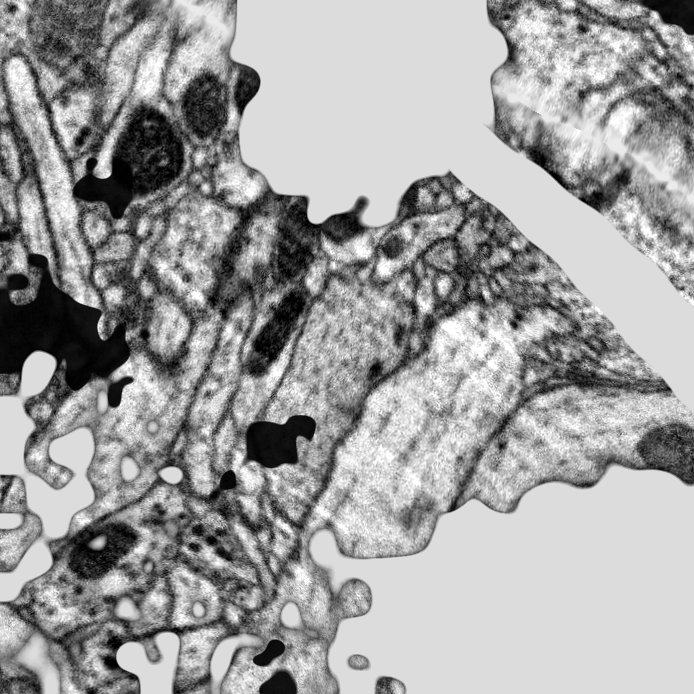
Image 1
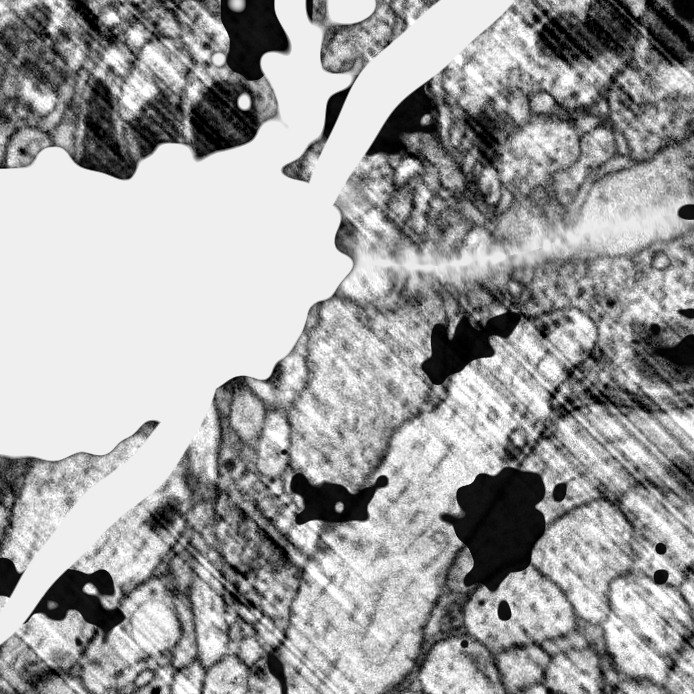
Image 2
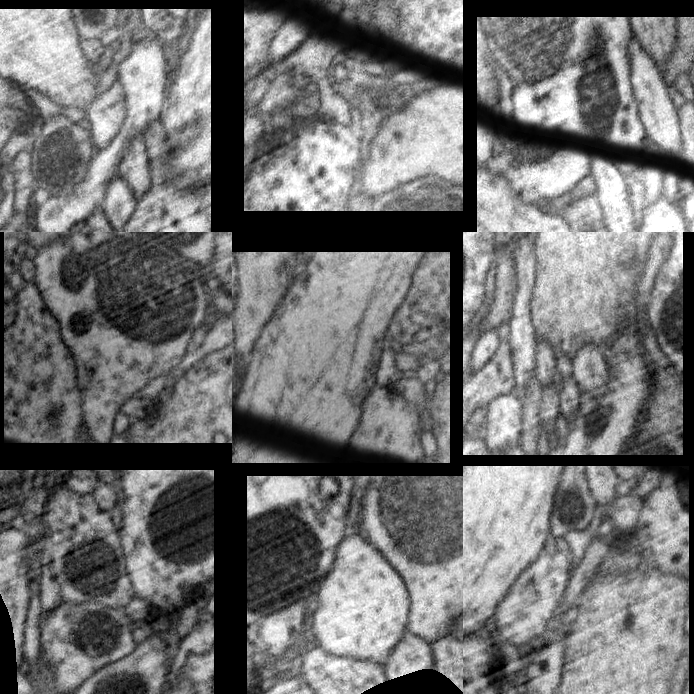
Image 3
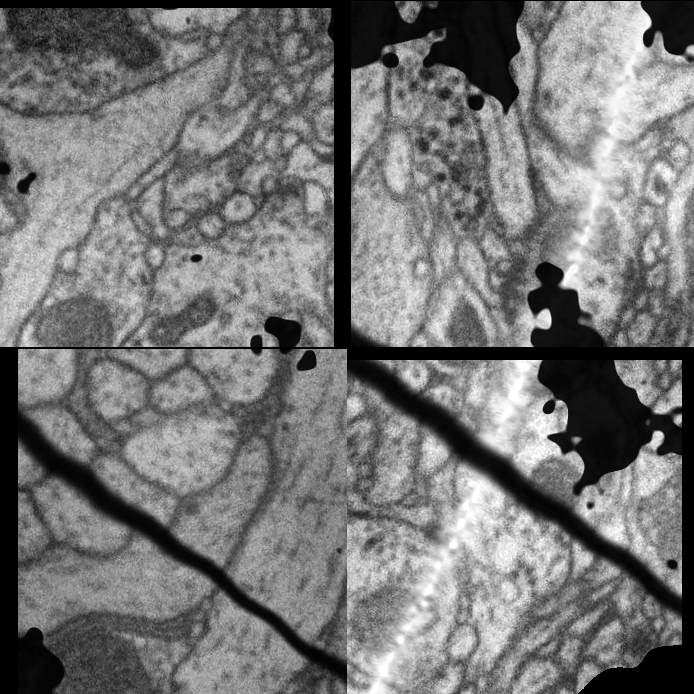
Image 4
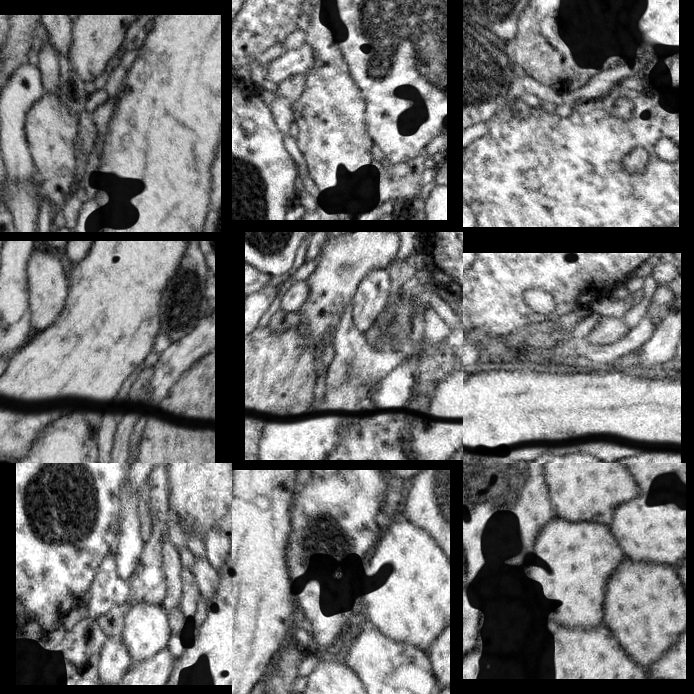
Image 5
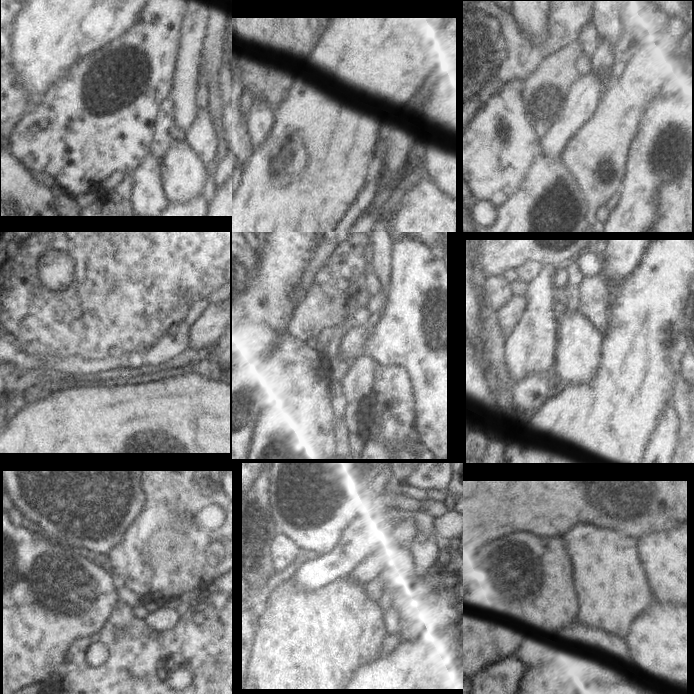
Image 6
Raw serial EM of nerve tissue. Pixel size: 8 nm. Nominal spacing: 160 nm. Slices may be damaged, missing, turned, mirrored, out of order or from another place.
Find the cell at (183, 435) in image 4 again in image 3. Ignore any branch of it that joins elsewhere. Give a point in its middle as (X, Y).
(363, 612)

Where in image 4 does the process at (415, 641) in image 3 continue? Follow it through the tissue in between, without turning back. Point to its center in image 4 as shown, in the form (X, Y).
(183, 388)

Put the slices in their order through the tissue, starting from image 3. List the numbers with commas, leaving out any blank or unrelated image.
3, 5, 6, 1, 2, 4

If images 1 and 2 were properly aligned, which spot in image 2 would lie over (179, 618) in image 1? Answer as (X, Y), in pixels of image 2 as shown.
(210, 672)

